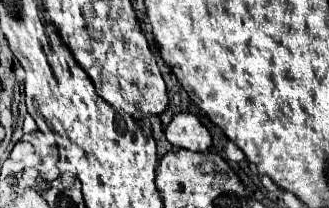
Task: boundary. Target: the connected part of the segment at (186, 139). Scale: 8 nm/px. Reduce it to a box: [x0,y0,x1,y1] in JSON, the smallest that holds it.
[166,113,212,151]

